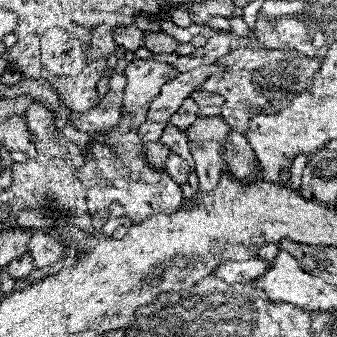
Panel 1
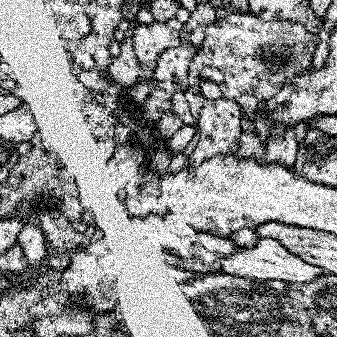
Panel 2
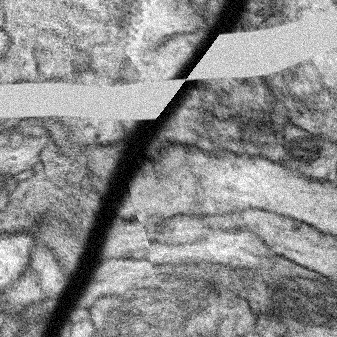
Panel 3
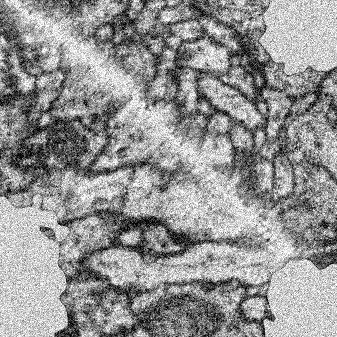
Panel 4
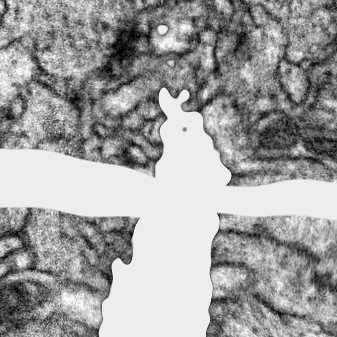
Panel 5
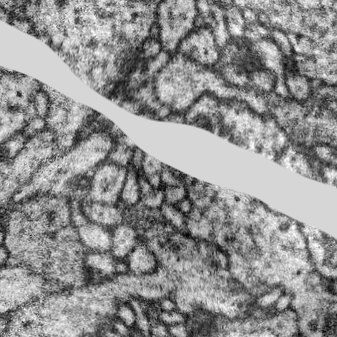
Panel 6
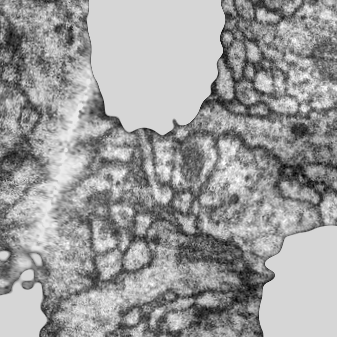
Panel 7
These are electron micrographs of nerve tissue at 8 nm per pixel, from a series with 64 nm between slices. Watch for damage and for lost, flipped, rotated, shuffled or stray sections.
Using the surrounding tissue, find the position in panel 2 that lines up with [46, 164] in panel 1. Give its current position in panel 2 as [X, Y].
[48, 154]

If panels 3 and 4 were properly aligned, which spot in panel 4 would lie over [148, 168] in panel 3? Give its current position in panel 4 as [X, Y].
[175, 177]

